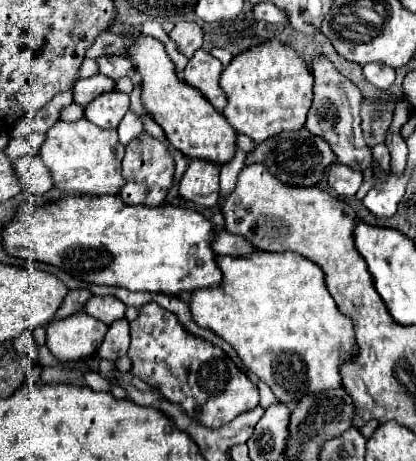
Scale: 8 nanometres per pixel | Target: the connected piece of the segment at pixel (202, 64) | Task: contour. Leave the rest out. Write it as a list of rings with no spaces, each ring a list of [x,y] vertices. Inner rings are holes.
[[[201,48],[193,54],[193,58],[189,58],[183,70],[183,82],[197,88],[213,104],[217,112],[221,112],[227,104],[227,98],[223,96],[223,90],[219,86],[221,70],[223,70],[223,64]]]

